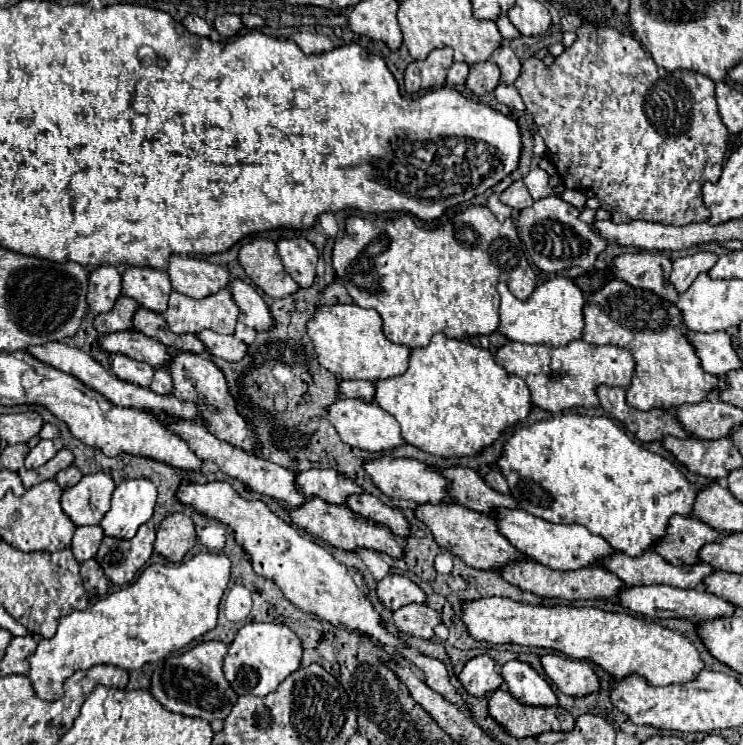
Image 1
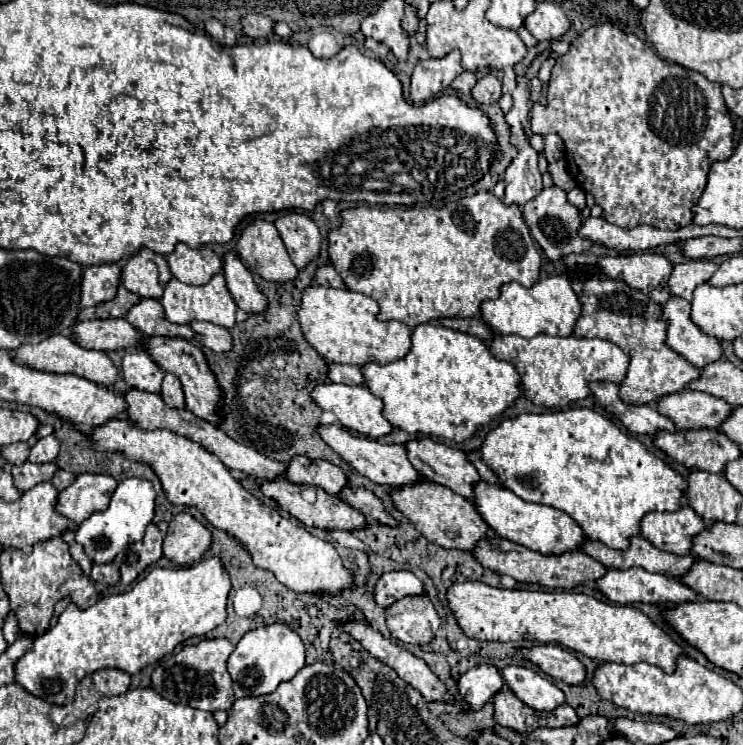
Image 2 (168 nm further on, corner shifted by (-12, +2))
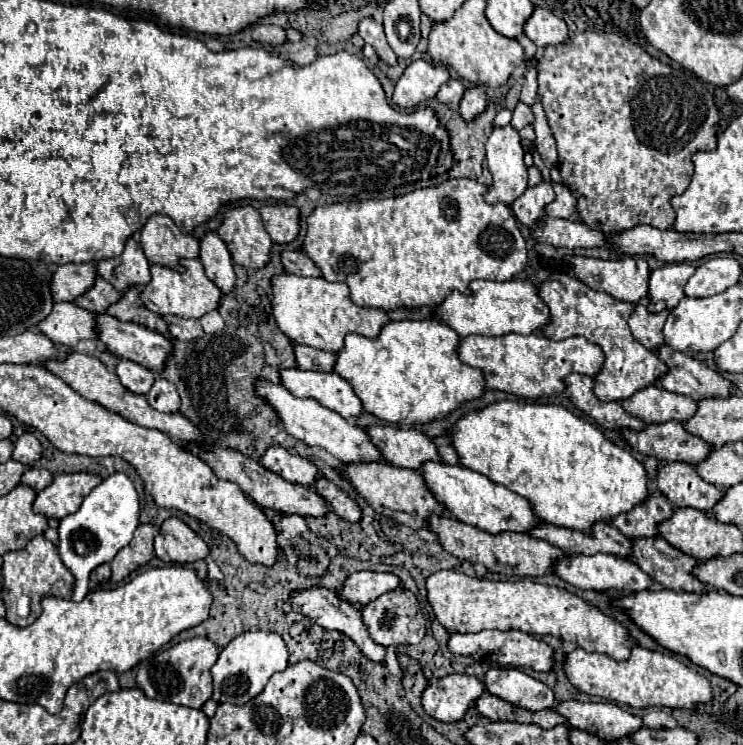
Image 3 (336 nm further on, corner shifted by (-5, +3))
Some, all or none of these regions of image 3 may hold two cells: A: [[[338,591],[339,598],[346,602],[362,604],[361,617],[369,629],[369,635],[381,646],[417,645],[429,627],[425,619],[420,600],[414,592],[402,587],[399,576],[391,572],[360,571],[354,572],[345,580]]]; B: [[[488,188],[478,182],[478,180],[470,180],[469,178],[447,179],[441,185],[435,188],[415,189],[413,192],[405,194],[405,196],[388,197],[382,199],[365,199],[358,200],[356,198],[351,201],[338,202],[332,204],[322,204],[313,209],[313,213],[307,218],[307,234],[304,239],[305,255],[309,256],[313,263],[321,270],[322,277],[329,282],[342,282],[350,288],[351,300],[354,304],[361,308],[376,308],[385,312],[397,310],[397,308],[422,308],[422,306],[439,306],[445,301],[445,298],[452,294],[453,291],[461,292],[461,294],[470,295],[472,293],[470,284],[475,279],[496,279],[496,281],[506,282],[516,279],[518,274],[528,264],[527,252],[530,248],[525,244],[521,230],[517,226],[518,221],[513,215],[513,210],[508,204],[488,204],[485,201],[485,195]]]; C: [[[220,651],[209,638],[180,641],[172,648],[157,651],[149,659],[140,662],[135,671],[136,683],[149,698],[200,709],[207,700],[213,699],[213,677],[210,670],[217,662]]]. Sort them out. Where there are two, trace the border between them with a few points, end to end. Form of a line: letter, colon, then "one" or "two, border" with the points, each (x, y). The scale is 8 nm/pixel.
A: two, border (401, 587), (395, 587), (363, 606)
B: one
C: one

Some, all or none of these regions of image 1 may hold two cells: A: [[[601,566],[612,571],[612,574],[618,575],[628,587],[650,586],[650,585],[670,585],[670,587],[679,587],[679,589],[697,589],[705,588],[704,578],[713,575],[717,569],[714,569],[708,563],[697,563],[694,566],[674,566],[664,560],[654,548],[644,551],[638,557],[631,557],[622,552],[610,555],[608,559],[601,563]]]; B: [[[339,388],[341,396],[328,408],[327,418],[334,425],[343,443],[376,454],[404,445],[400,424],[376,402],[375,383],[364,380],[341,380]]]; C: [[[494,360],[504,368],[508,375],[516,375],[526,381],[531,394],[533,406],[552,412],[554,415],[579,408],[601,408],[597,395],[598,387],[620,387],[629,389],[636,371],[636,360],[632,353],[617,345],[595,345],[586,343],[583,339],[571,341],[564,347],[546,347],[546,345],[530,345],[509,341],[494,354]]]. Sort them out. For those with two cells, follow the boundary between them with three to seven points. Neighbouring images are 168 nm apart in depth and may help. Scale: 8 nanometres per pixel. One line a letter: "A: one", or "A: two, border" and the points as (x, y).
A: one
B: two, border (341, 396), (358, 398), (375, 402)
C: one

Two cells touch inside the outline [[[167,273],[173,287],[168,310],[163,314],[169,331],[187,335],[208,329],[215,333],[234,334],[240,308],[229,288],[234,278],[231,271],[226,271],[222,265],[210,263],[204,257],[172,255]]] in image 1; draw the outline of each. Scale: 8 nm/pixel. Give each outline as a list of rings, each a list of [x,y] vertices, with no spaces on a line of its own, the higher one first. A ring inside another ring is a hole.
[[[172,255],[167,268],[173,291],[192,299],[204,299],[229,288],[234,278],[222,265],[210,263],[204,257]]]
[[[224,288],[216,295],[209,295],[204,299],[192,299],[192,297],[173,291],[168,300],[168,310],[163,314],[168,330],[177,335],[198,334],[206,329],[215,333],[234,334],[239,315],[240,308],[232,297],[230,288]]]

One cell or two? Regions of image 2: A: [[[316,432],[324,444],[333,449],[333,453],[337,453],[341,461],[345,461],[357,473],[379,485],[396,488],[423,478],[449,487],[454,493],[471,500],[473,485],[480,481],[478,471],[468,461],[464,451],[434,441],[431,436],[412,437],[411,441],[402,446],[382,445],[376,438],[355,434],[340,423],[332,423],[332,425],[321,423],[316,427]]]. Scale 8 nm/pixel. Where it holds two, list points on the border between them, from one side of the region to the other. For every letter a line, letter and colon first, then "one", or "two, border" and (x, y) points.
A: two, border (404, 446), (411, 466), (421, 477)

